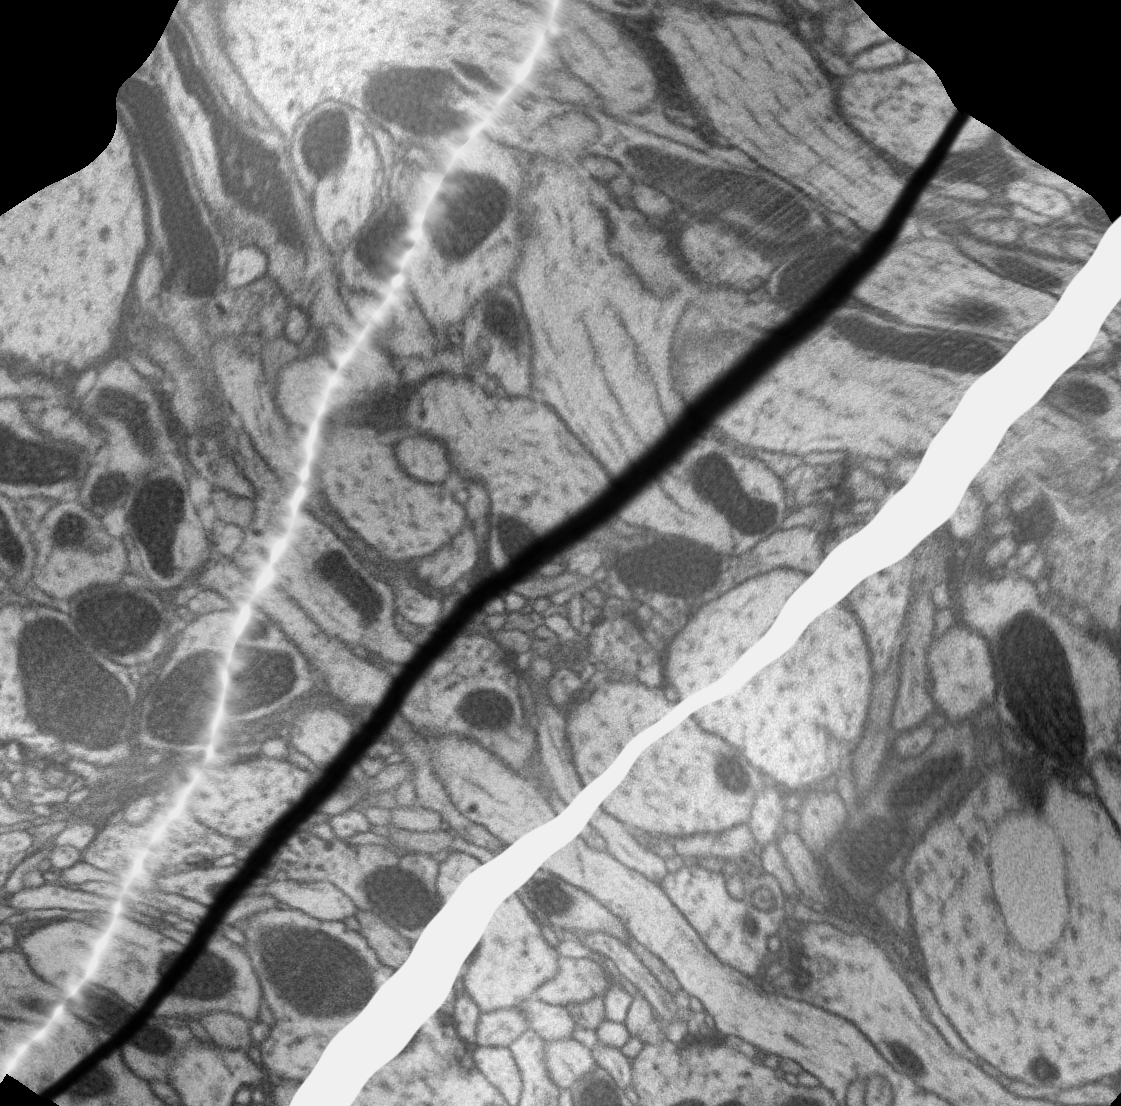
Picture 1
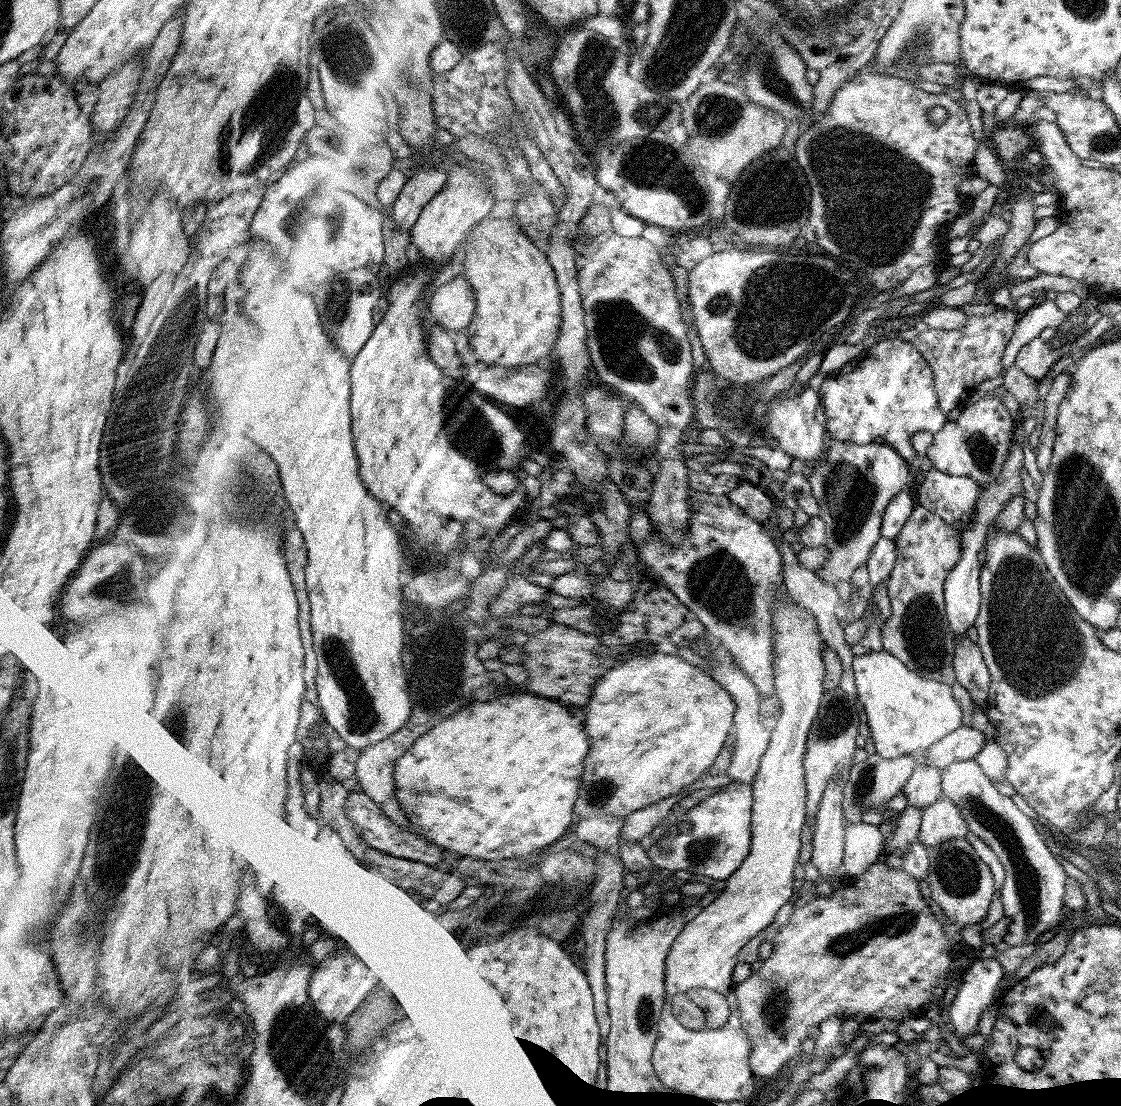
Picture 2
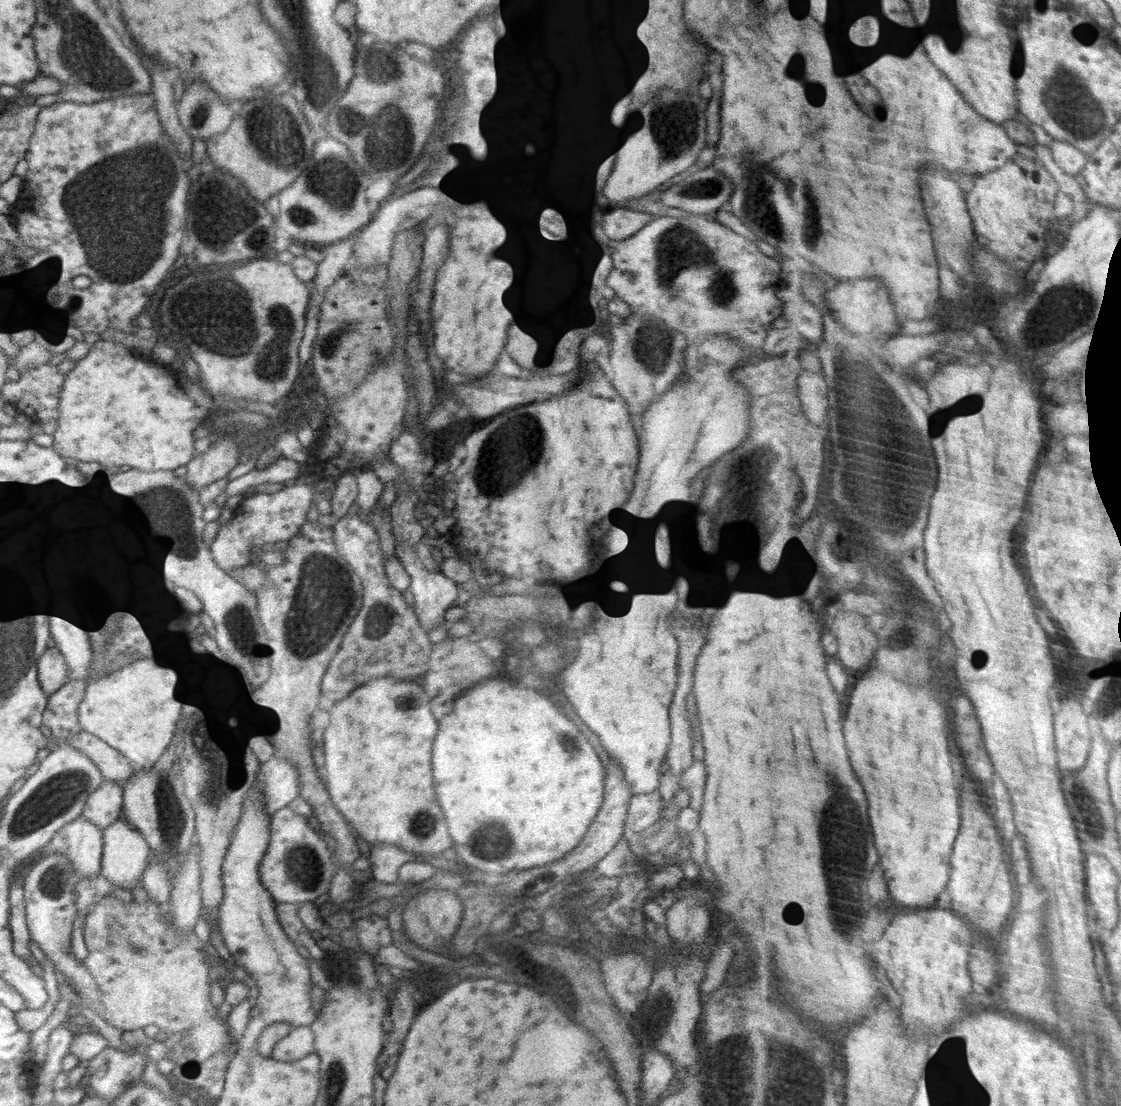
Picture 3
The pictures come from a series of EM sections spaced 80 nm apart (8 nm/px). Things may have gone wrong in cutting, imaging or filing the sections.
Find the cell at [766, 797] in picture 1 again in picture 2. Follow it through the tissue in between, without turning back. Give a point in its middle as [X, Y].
[602, 831]

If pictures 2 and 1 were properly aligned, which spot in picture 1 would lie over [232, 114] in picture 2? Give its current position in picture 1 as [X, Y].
[454, 64]

